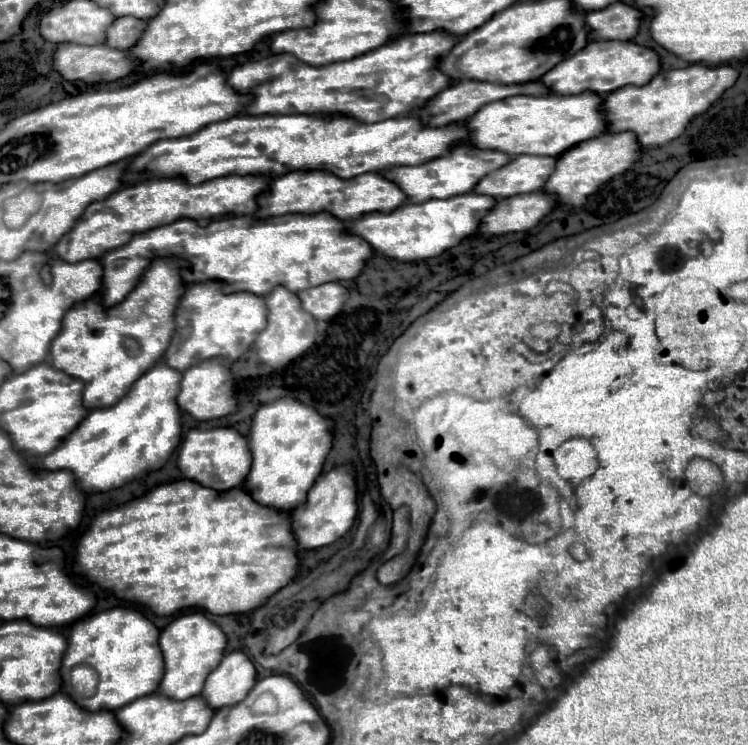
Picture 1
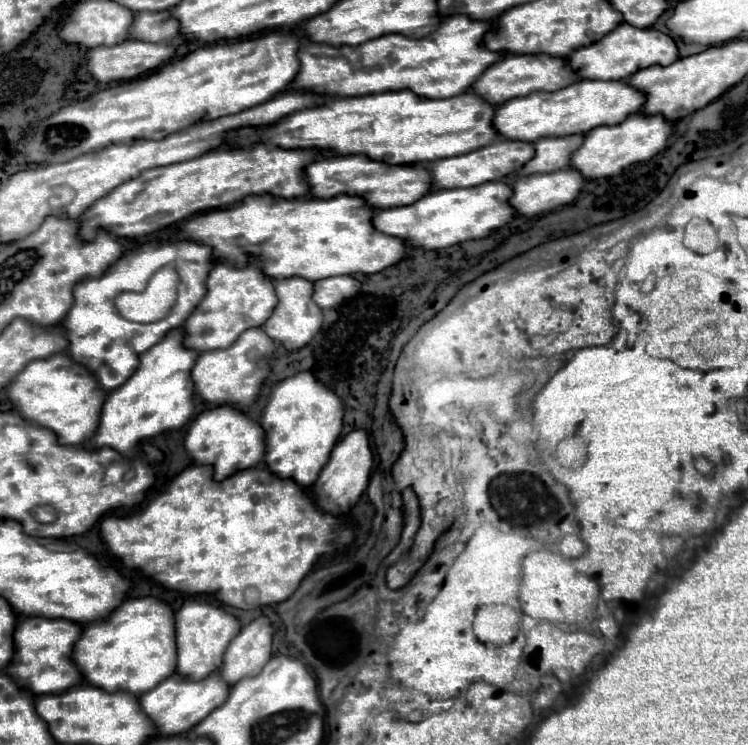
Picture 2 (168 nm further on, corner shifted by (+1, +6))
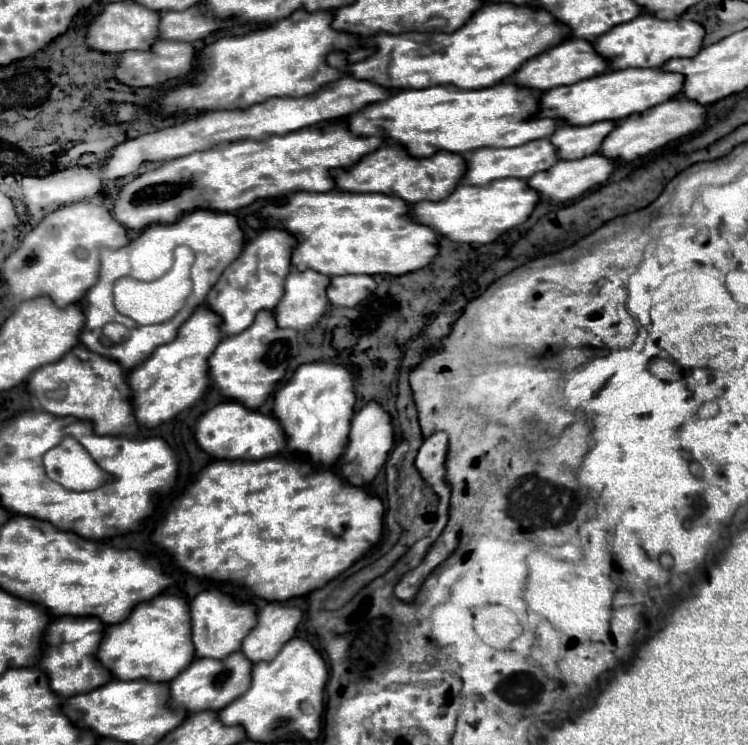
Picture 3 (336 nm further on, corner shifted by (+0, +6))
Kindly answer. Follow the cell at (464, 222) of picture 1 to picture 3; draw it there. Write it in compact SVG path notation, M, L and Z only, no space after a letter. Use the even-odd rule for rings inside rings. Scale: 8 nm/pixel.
M502 178L494 180L486 186L470 186L458 184L456 190L438 202L418 202L412 206L410 216L420 224L432 226L440 236L450 238L454 242L476 242L476 244L490 244L508 232L514 226L524 224L534 206L538 204L540 196L528 188L526 180L516 178Z

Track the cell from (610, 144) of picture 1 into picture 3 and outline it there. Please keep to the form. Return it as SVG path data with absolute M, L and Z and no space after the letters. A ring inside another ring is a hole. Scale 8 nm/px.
M676 96L664 104L658 104L656 108L648 108L648 112L640 112L636 116L628 116L628 120L620 120L612 134L602 142L600 154L620 162L632 162L640 156L646 156L648 152L666 146L668 142L674 142L690 132L700 130L706 122L706 112L706 106L692 104L692 100L684 100L684 96Z

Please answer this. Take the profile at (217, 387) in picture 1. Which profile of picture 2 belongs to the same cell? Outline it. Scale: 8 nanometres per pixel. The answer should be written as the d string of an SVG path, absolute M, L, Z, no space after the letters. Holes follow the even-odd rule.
M251 328L239 336L239 340L227 350L211 350L199 354L193 370L191 380L195 384L195 392L211 402L211 404L229 404L229 406L249 406L255 402L257 392L265 376L269 374L271 358L275 352L275 342L261 330Z

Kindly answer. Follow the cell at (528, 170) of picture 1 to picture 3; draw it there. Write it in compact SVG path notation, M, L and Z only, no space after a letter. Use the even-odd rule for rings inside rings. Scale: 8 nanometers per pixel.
M562 124L554 136L552 144L558 148L562 160L576 160L600 150L600 140L612 132L616 124L590 124L590 126L570 126Z

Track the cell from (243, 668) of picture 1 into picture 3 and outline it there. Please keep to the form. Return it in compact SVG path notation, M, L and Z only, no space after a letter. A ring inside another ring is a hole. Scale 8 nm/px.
M266 604L258 612L258 624L242 642L242 652L256 664L262 660L272 660L280 648L296 634L302 620L302 610L296 606Z

